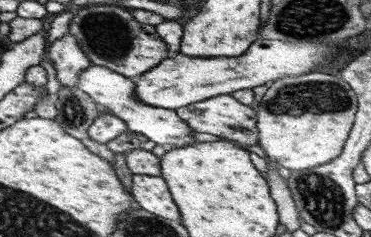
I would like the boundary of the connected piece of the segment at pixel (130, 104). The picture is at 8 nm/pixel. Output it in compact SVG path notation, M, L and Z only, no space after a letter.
M90 65L78 76L78 89L88 94L97 105L106 106L112 115L124 119L127 130L144 134L156 145L168 145L172 149L194 145L195 141L190 137L190 133L194 130L191 130L190 123L180 118L175 110L150 106L138 99L134 100L134 84L135 80L126 78L105 66Z

